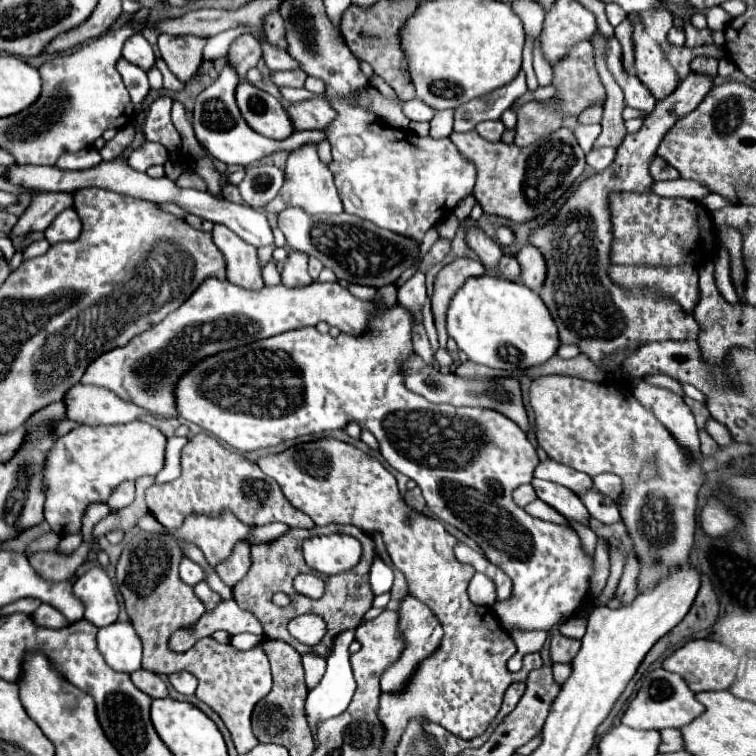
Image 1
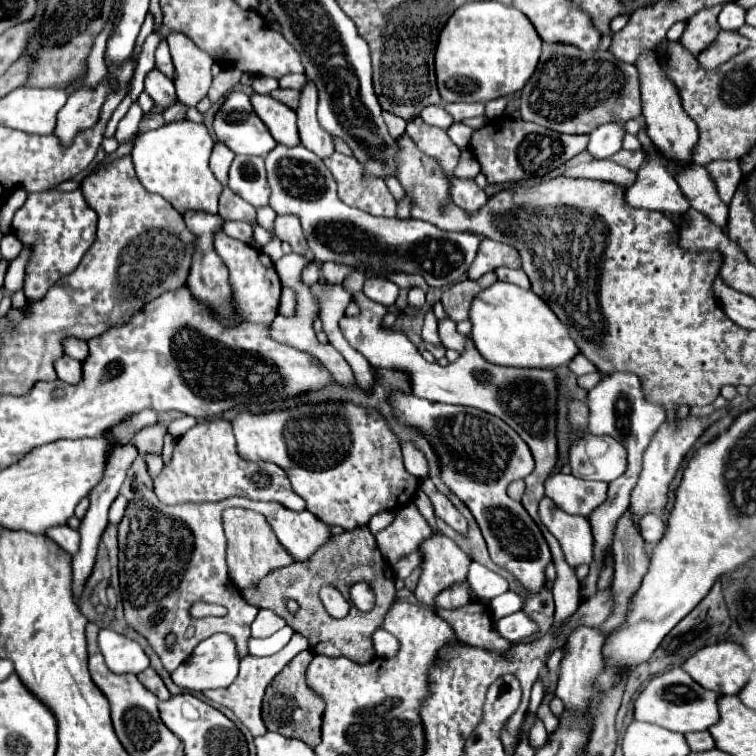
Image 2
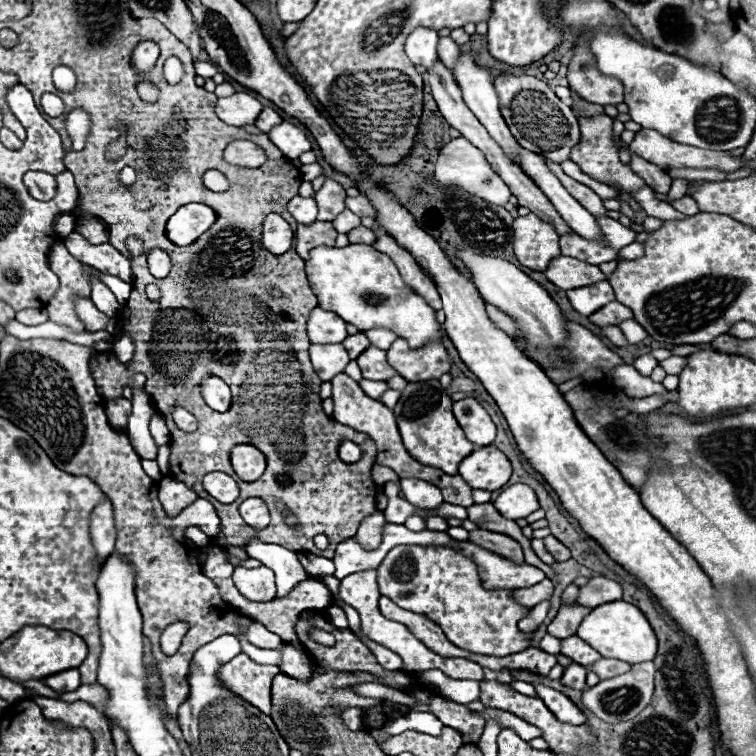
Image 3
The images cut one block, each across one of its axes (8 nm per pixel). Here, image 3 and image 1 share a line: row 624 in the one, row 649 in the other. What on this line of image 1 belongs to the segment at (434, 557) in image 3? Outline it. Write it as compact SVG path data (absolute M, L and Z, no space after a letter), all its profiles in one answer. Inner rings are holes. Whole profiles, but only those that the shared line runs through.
M320 438L320 440L296 444L280 454L262 456L262 458L258 458L256 464L262 468L262 472L266 472L270 478L274 478L280 484L280 488L282 488L284 496L290 500L290 504L296 506L298 510L302 510L304 514L308 514L316 526L326 526L326 524L334 522L334 524L354 524L364 532L370 532L370 530L380 532L386 550L392 558L392 564L400 572L404 572L404 576L408 580L408 592L414 598L422 600L432 610L432 614L440 620L440 624L444 624L444 638L442 638L438 652L434 652L430 658L426 658L418 666L418 670L410 678L406 690L402 694L382 694L380 696L378 716L380 716L382 724L386 726L384 746L388 746L388 748L396 746L400 742L400 736L402 736L408 720L412 720L414 716L426 716L430 722L442 724L446 730L450 730L452 734L456 734L464 740L472 740L472 738L484 734L502 706L502 696L504 696L506 688L512 682L526 680L530 670L536 670L542 666L540 654L526 654L522 670L510 672L506 668L506 662L510 656L516 654L516 644L510 640L510 636L504 630L500 630L500 626L498 626L500 622L498 622L498 616L494 614L494 608L476 606L470 602L466 588L474 576L474 568L470 564L462 564L456 560L454 544L458 540L444 530L440 520L432 520L410 508L404 502L402 496L398 494L394 474L388 472L374 456L362 452L360 448L356 448L352 444L336 440L336 438Z

